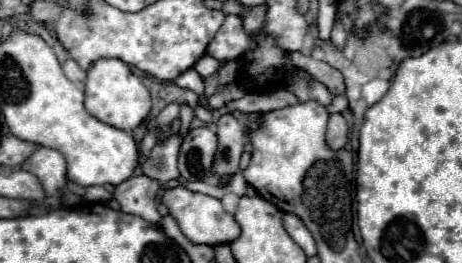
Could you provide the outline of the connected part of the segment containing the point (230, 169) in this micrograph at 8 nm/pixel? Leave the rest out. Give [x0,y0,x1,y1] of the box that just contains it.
[214,114,246,178]

